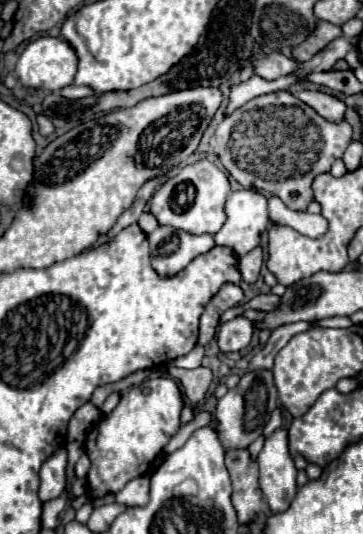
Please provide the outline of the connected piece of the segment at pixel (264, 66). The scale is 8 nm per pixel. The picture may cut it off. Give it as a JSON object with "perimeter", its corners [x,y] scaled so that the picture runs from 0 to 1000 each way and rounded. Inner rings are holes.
{"perimeter":[[[716,99],[694,107],[694,122],[700,122],[700,137],[727,148],[766,148],[815,129],[815,114],[782,107],[777,99],[744,99],[744,103]]]}

